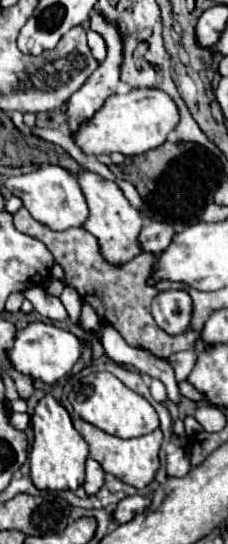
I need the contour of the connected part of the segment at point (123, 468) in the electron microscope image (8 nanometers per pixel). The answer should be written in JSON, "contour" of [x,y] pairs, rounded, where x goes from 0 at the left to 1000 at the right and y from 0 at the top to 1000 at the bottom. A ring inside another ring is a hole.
{"contour":[[[320,759],[320,781],[364,800],[364,807],[390,814],[390,829],[399,829],[390,836],[452,858],[461,869],[522,877],[539,888],[557,888],[592,899],[627,899],[680,881],[680,869],[697,862],[697,822],[715,811],[706,789],[680,789],[671,796],[627,800],[627,803],[592,803],[592,807],[522,807],[522,803],[469,800],[461,792],[443,792],[417,781],[364,774],[329,759]]]}

